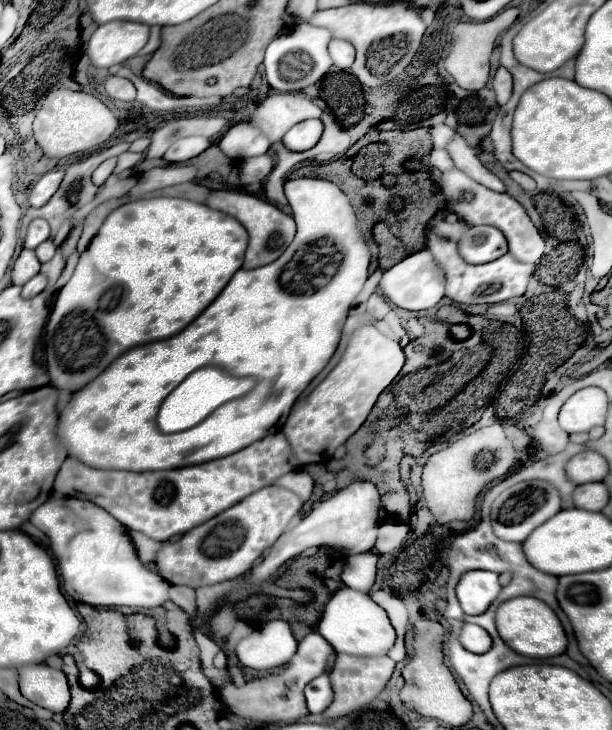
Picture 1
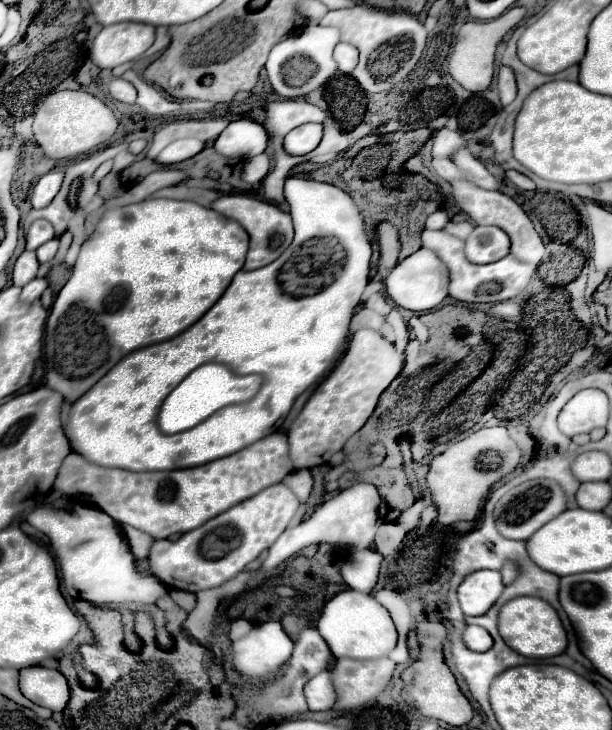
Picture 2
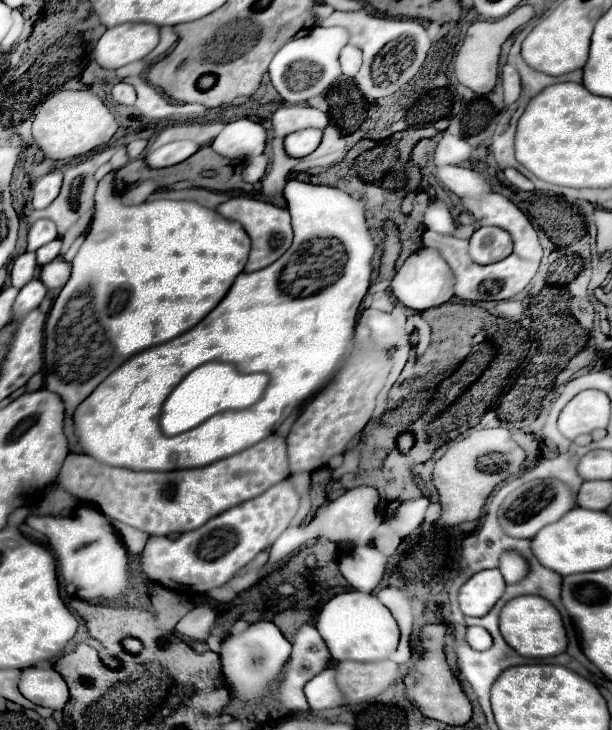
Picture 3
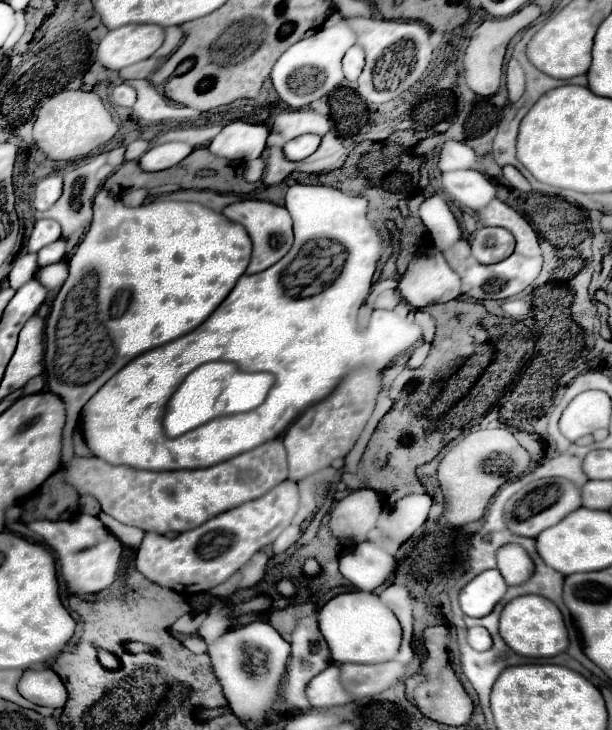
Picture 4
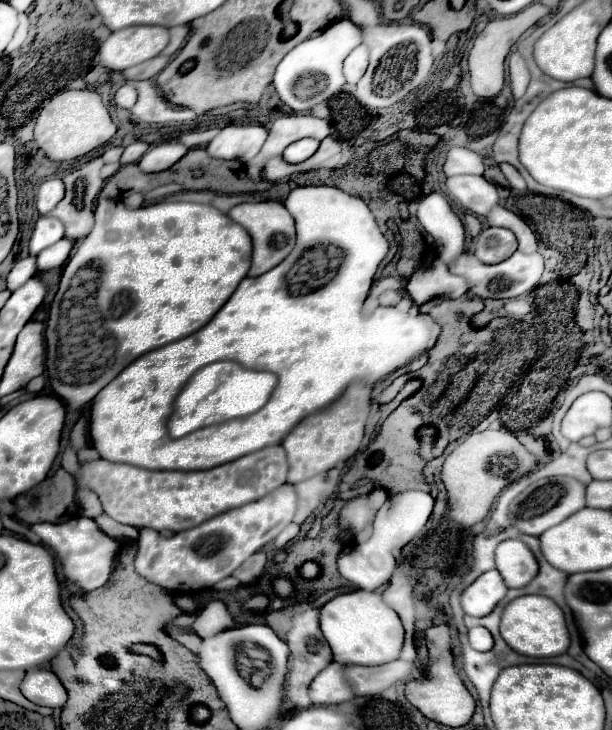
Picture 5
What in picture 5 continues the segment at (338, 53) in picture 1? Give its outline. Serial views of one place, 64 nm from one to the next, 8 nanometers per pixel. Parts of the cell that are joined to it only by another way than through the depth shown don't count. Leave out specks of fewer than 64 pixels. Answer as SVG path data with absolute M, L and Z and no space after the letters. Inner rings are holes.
M360 44L344 60L346 82L348 84L356 84L360 80L360 76L364 74L364 68L366 66L368 66L368 48L364 48L364 44Z

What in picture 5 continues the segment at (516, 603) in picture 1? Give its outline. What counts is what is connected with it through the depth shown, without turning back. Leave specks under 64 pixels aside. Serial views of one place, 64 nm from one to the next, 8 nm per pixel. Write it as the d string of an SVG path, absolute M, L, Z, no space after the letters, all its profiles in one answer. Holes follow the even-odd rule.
M520 596L512 600L504 612L500 622L500 634L506 644L516 650L518 654L532 656L532 658L552 658L560 656L570 646L570 634L566 630L564 614L558 604L546 596Z

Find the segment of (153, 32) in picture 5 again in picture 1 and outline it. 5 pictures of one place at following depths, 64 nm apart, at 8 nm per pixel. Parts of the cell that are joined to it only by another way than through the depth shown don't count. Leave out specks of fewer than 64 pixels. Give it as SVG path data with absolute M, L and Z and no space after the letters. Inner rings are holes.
M112 20L96 28L84 52L96 68L110 68L136 56L148 42L148 32L146 24Z

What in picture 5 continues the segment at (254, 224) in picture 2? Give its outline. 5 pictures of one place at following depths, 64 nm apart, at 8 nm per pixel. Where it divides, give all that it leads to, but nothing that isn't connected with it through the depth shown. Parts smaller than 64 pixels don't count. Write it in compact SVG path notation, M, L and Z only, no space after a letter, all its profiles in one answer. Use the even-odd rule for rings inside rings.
M270 200L268 202L246 202L246 204L238 204L238 206L230 208L228 216L236 224L244 226L248 230L248 234L252 236L254 256L252 256L252 266L248 270L248 276L260 276L260 274L272 270L292 252L294 242L296 242L296 230L294 230L294 220L284 204L270 202Z

